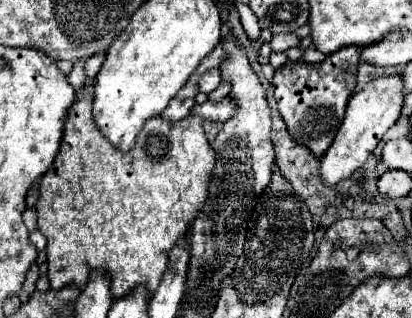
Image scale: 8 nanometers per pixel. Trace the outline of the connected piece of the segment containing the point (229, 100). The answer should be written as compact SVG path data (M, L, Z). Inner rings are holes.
M225 97L225 99L217 101L217 103L207 101L207 103L203 103L203 105L195 105L191 113L193 113L193 115L201 115L201 117L207 119L207 121L225 123L225 121L229 121L229 119L237 113L237 105L235 105L233 97Z

